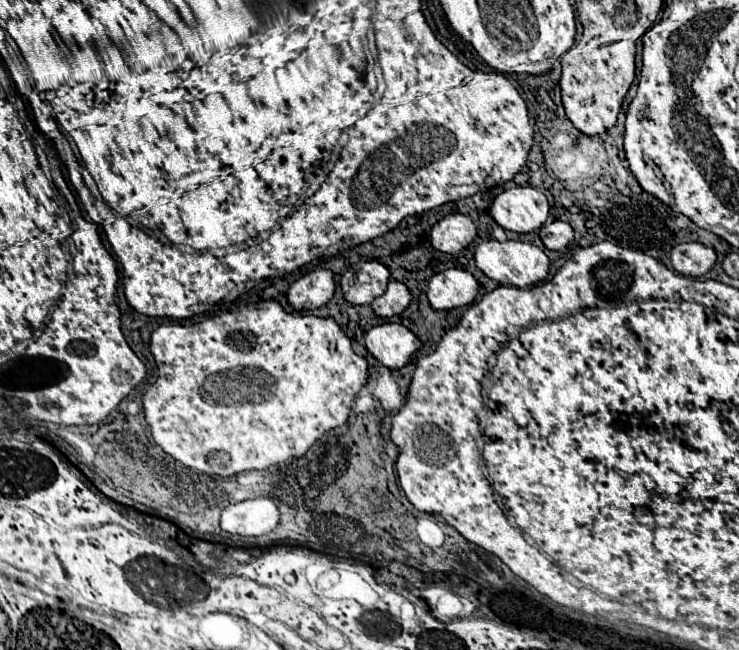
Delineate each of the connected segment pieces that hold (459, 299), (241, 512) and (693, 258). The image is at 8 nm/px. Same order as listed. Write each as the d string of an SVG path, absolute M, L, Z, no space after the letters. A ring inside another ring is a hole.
M460 268L444 270L428 282L428 302L436 310L470 306L476 298L476 292L478 282L470 272Z
M254 498L222 510L222 530L238 536L262 536L280 522L280 510L270 498Z
M684 242L672 248L672 264L674 270L682 276L702 276L716 262L714 248L708 248L700 242Z

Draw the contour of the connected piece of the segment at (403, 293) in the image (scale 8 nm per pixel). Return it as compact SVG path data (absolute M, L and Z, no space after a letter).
M390 280L388 282L388 290L384 292L384 296L376 298L370 306L372 306L376 316L392 318L396 314L402 314L408 308L410 300L412 300L412 296L410 296L408 288L398 280Z

